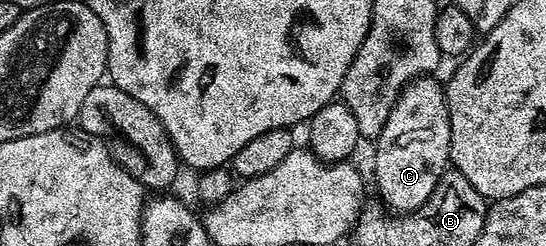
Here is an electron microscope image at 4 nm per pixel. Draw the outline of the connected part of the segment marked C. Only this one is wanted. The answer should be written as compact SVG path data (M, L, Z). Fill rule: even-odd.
M423 74L418 78L411 80L406 88L399 94L399 100L393 106L393 110L389 114L389 118L385 122L385 126L381 130L381 134L374 141L375 144L375 180L379 183L379 192L383 195L384 200L393 208L393 210L406 214L420 208L422 204L429 198L429 194L433 194L433 190L437 186L437 182L442 178L443 173L448 171L449 157L451 154L451 119L449 118L449 110L447 109L447 94L442 83L439 84L434 80L435 76L431 74Z

